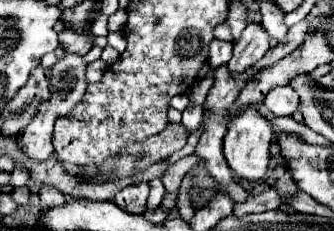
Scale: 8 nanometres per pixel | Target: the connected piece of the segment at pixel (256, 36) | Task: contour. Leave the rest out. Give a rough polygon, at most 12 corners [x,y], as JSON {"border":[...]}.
{"border":[[249,24],[233,48],[231,72],[243,72],[269,50],[267,30]]}

